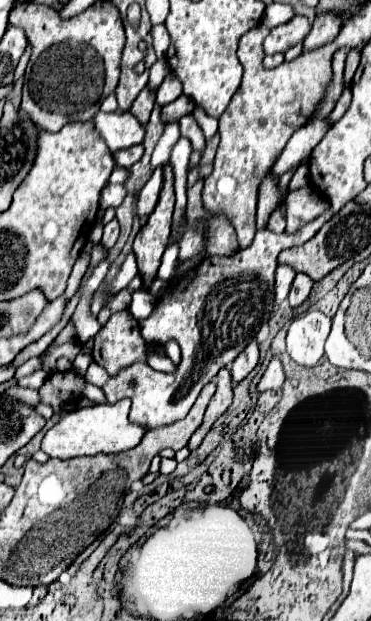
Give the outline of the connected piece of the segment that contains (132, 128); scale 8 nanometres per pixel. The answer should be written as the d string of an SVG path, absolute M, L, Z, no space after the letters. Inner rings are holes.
M98 111L92 119L96 133L106 141L108 149L114 153L118 149L126 149L142 143L144 127L130 113L102 113Z

